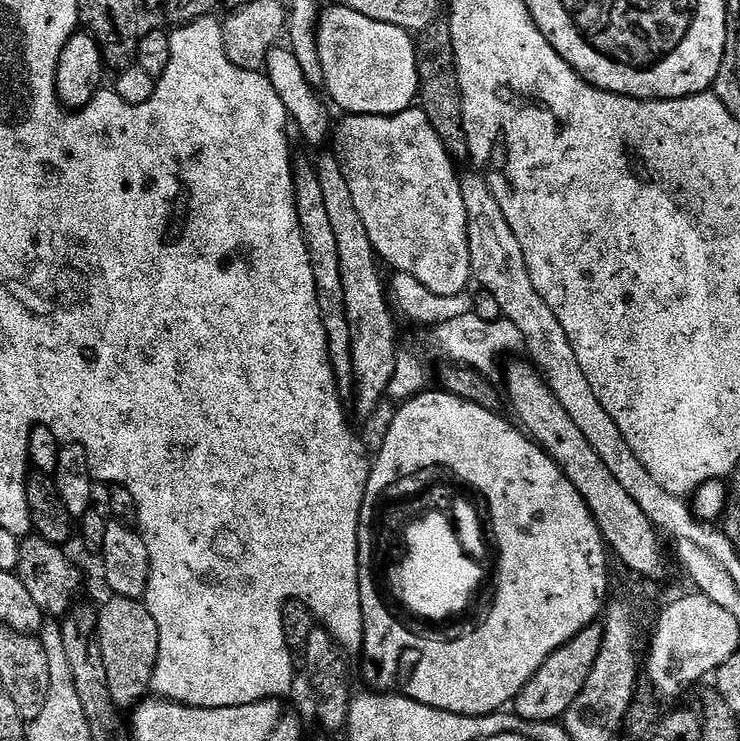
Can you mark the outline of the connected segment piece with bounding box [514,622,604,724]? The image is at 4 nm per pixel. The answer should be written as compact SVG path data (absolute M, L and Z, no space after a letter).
M593 622L584 627L574 638L570 638L554 654L542 662L542 666L526 682L526 686L516 696L514 701L515 715L524 720L538 724L548 721L559 721L570 710L574 698L582 694L582 686L586 686L586 678L590 678L590 670L598 658L598 650L602 650L604 625Z

